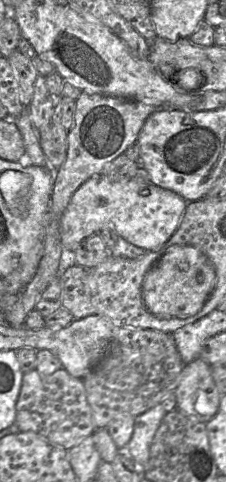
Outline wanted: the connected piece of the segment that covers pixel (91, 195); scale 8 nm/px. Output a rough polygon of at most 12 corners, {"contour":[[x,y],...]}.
{"contour":[[83,183],[61,218],[63,249],[113,227],[147,252],[188,202],[155,184]]}

